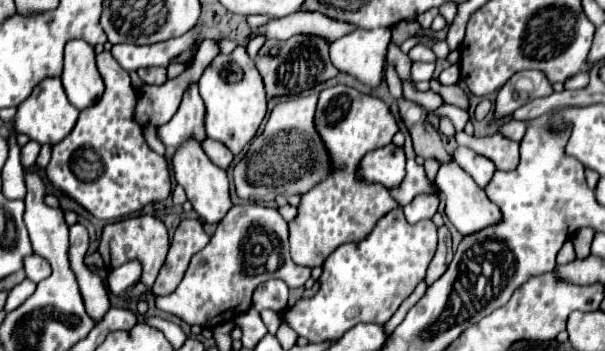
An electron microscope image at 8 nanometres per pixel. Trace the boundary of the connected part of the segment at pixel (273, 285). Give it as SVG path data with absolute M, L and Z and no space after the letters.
M269 279L261 283L253 293L253 307L257 311L273 309L281 311L287 305L287 285L281 279Z

